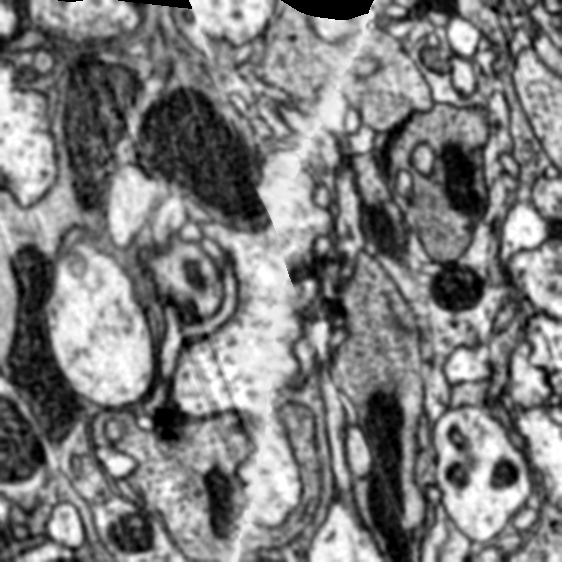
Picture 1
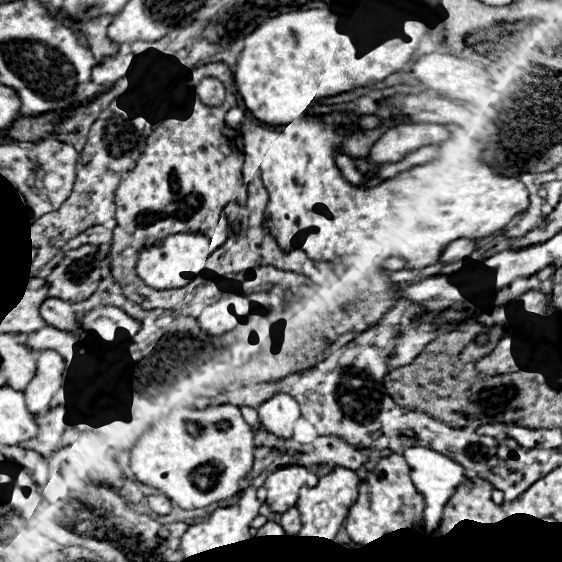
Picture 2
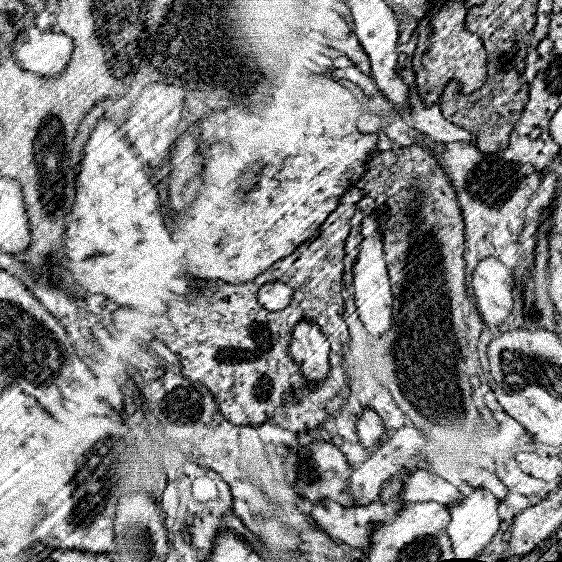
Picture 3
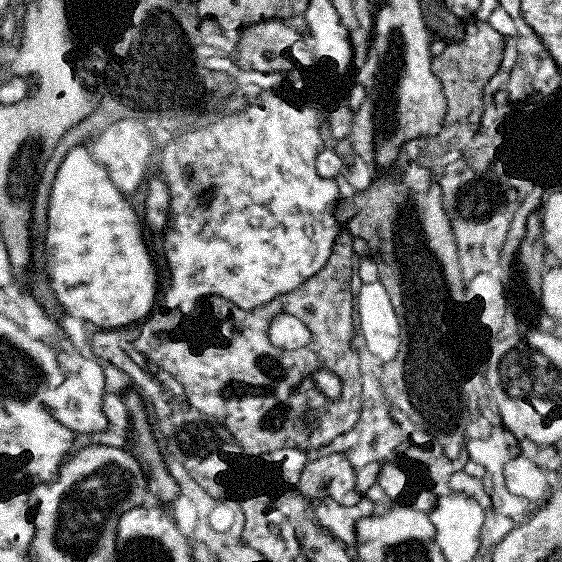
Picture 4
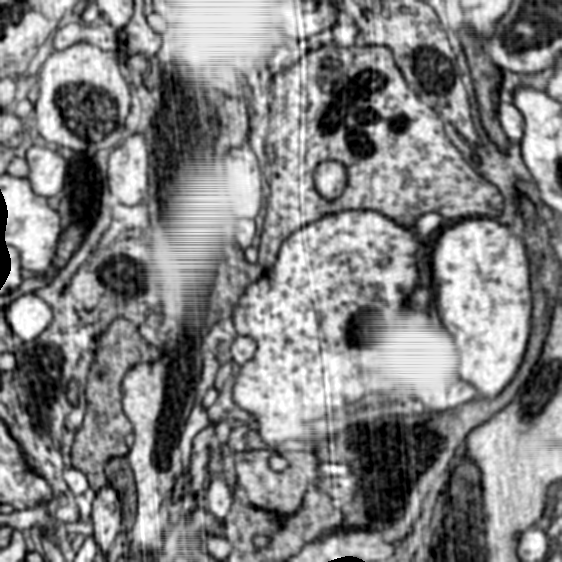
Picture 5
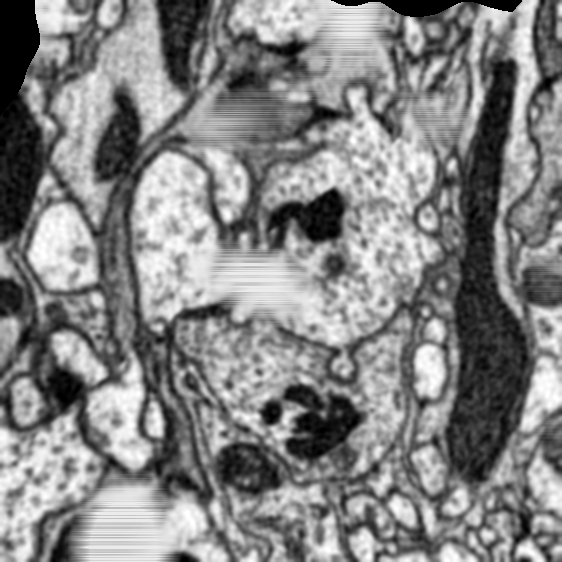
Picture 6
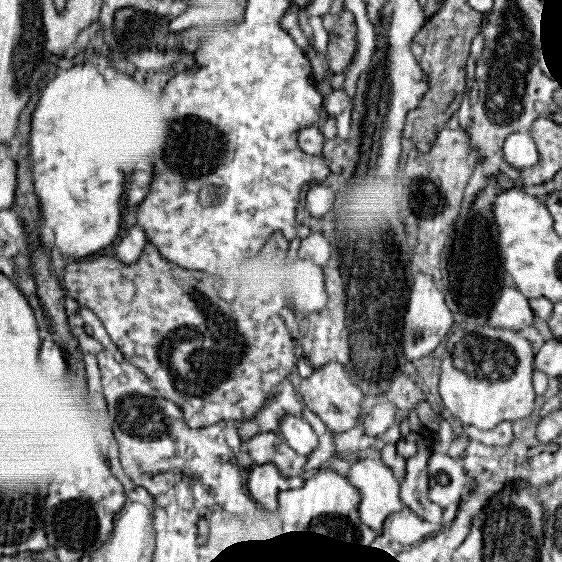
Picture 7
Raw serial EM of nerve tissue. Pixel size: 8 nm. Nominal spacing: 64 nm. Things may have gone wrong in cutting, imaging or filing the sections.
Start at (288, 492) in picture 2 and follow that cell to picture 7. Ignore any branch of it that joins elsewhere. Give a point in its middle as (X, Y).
(513, 311)

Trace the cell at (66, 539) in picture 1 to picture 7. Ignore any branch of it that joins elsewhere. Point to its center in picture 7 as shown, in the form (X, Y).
(52, 362)

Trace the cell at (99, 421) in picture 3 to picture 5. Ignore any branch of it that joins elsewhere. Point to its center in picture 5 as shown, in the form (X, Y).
(552, 7)

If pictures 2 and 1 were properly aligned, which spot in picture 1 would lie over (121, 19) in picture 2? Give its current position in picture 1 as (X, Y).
(21, 506)

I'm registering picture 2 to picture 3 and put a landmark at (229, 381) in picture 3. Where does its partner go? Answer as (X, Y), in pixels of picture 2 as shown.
(149, 180)

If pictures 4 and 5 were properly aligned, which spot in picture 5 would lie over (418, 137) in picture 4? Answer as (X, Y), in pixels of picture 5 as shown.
(147, 363)

